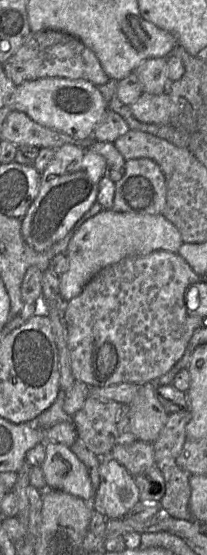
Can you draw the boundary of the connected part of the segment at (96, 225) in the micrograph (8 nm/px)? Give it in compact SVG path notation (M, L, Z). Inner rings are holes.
M104 209L86 220L73 234L65 252L69 267L59 277L63 300L78 296L103 268L129 256L143 256L156 250L178 252L183 243L178 229L163 214L135 214Z

